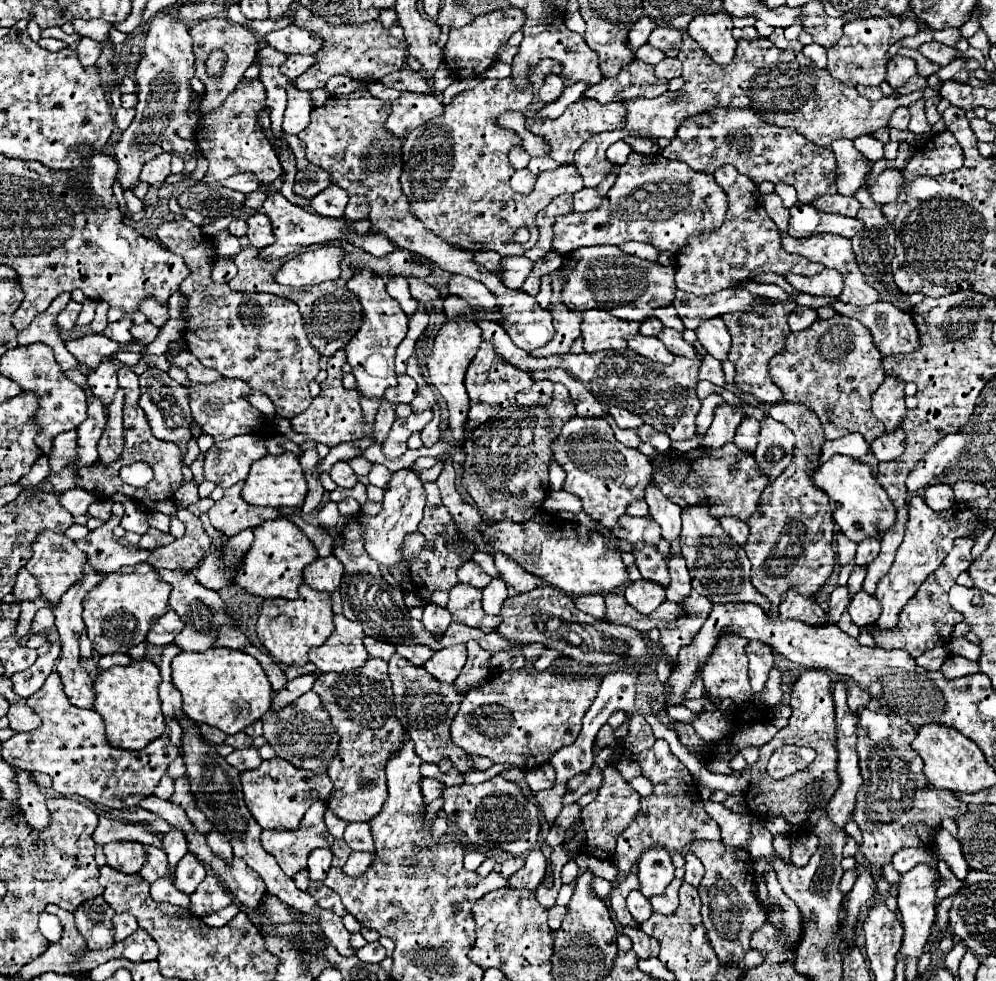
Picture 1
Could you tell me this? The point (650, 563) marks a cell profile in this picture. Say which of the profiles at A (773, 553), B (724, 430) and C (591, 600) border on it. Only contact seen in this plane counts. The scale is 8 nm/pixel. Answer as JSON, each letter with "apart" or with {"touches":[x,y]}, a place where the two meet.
{"A":"apart","B":"apart","C":"apart"}

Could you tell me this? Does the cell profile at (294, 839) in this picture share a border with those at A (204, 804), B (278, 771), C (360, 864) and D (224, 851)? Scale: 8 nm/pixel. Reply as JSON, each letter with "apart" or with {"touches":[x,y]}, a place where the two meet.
{"A":{"touches":[272,856]},"B":{"touches":[299,822]},"C":"apart","D":"apart"}

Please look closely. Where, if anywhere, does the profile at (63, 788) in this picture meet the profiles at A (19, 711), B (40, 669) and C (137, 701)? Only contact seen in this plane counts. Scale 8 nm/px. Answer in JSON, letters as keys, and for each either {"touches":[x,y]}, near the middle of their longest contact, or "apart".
{"A":{"touches":[37,715]},"B":{"touches":[41,686]},"C":{"touches":[118,747]}}

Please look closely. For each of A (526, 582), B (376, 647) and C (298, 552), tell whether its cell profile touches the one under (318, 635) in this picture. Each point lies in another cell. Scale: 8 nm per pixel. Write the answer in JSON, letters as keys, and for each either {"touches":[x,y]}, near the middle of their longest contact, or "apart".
{"A":"apart","B":"apart","C":{"touches":[286,598]}}

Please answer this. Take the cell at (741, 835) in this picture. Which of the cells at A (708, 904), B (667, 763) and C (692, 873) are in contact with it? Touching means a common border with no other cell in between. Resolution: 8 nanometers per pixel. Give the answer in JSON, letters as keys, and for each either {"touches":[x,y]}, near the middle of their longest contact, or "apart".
{"A":{"touches":[731,845]},"B":{"touches":[712,819]},"C":"apart"}

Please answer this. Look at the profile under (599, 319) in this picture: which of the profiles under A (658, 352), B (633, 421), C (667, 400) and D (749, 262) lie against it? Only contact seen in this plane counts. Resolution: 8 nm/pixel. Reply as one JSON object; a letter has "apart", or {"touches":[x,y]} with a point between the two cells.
{"A":{"touches":[627,336]},"B":"apart","C":{"touches":[605,349]},"D":"apart"}

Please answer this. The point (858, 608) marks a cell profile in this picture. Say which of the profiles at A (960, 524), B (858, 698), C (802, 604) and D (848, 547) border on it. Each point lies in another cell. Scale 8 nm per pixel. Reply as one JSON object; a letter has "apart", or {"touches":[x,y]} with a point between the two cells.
{"A":{"touches":[880,609]},"B":"apart","C":"apart","D":"apart"}

